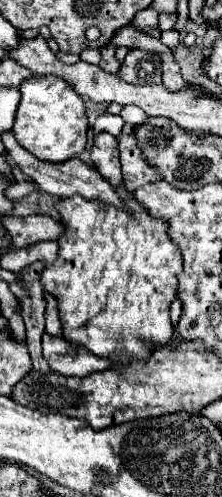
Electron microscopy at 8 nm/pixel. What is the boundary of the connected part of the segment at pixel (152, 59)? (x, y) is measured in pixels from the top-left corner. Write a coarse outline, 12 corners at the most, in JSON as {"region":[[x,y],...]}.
{"region":[[133,48],[119,78],[131,84],[161,84],[161,56]]}

